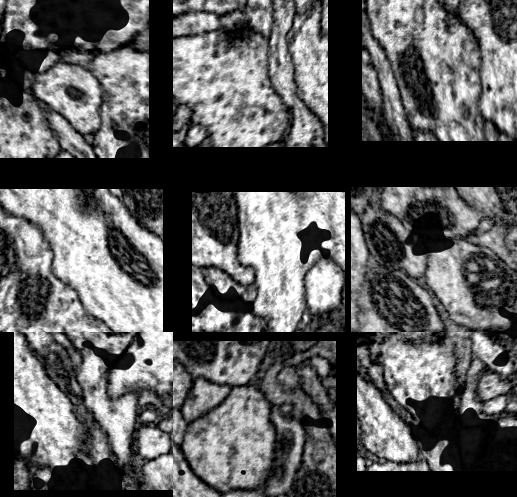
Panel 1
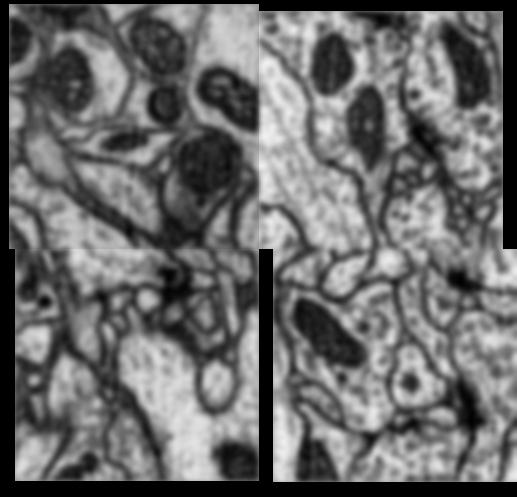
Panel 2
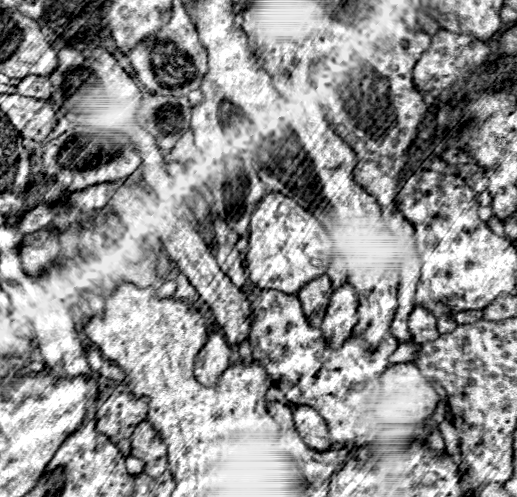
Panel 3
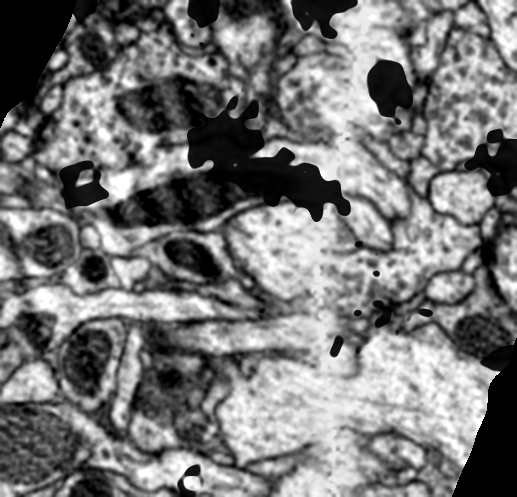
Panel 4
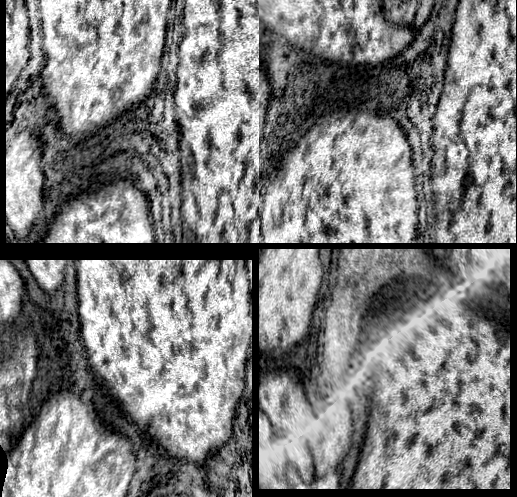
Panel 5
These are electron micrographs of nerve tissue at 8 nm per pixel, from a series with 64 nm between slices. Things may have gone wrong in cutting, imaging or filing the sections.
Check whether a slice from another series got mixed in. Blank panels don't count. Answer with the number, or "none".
5

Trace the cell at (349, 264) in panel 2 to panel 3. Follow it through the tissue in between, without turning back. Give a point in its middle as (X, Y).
(341, 316)

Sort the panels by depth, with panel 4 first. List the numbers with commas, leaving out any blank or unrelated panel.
4, 3, 1, 2

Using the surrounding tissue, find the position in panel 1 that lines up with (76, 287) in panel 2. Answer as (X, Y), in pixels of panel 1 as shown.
(458, 332)

